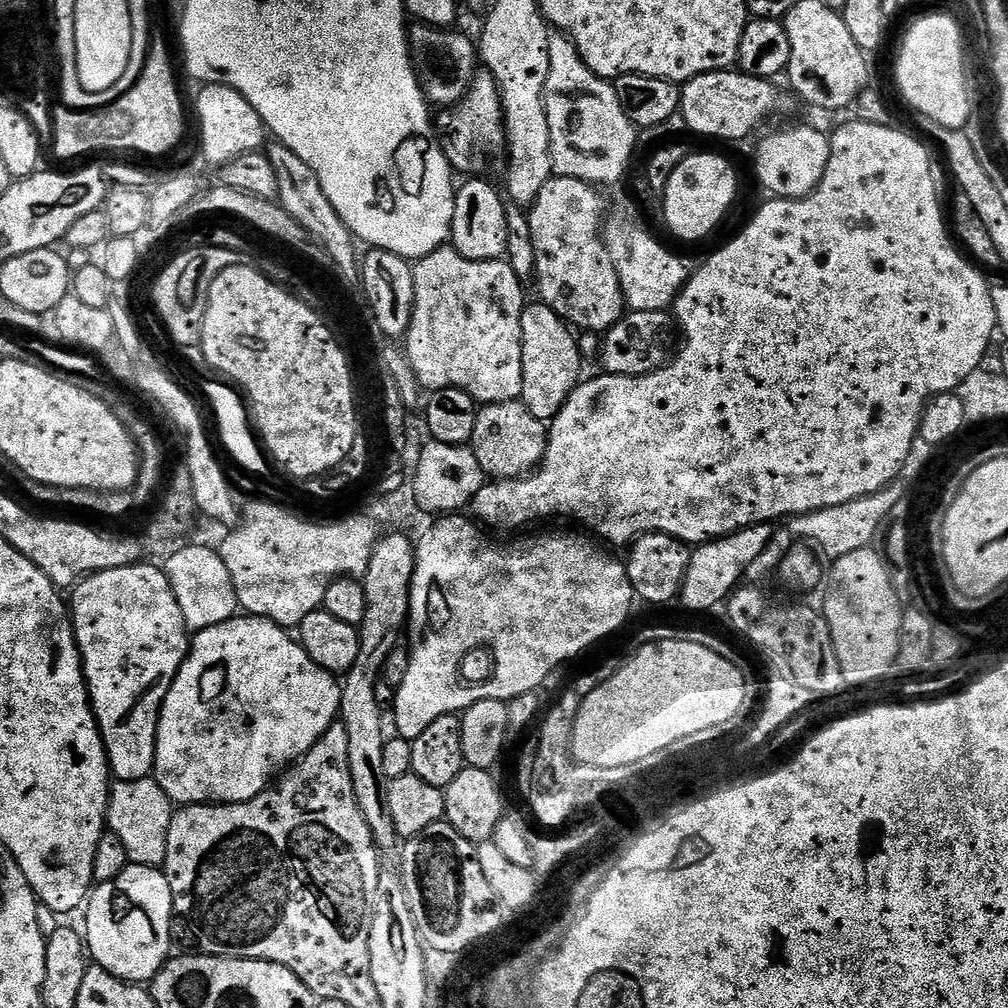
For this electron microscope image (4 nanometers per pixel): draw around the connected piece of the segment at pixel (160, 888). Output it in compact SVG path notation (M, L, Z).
M129 863L128 868L122 870L122 874L118 874L118 878L93 887L86 901L87 908L88 917L84 920L83 931L86 933L86 951L94 961L95 967L106 970L119 980L127 980L129 984L141 986L147 985L160 973L173 951L172 936L174 940L170 882L160 868L147 868L141 864Z

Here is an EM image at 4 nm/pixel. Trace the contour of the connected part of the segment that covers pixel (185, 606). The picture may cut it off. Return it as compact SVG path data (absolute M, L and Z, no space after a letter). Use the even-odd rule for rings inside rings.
M200 544L179 548L168 561L163 561L162 567L174 598L178 598L178 610L182 610L189 633L195 634L231 620L238 612L236 591L234 582L230 582L230 570L226 570L226 562L222 562L219 551L215 547L203 548Z

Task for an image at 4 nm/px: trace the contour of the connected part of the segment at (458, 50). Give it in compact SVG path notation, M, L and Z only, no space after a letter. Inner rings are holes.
M419 22L411 25L408 34L408 51L412 54L412 65L416 67L416 75L420 78L420 85L424 87L424 94L433 105L451 106L457 104L468 93L472 80L478 71L478 48L468 36L456 32L452 28L436 28L432 24Z

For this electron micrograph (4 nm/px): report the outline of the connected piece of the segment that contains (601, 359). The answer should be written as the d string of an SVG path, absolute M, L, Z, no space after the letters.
M629 311L613 328L603 333L598 344L598 364L610 376L644 376L665 363L666 358L673 355L677 344L678 332L671 315Z

